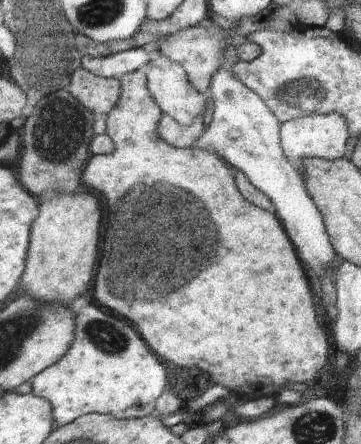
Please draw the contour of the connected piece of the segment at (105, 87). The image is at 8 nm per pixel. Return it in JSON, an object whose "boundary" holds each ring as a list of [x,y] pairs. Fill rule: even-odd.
{"boundary":[[[78,67],[71,74],[69,93],[79,100],[94,116],[106,116],[121,95],[121,84],[117,78],[104,78]]]}

